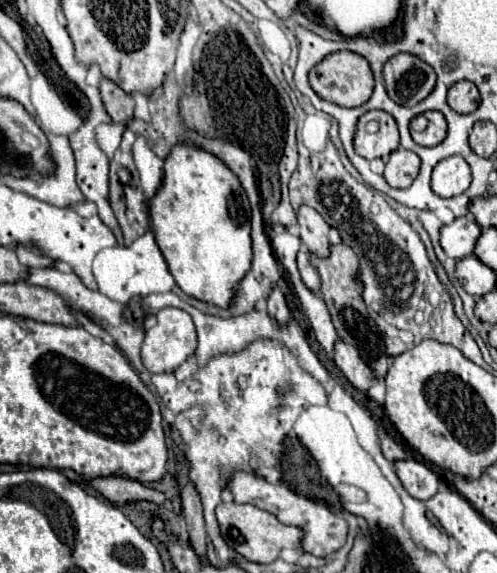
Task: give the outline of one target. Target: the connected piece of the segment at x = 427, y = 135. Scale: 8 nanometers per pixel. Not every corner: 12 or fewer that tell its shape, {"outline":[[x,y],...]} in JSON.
{"outline":[[424,112],[430,122],[412,138],[420,146],[436,146],[446,138],[446,118],[440,112]]}

